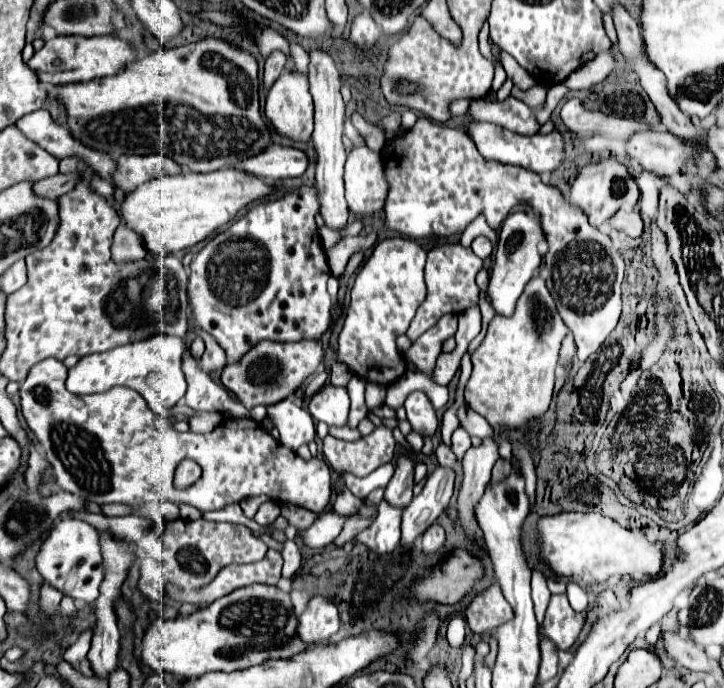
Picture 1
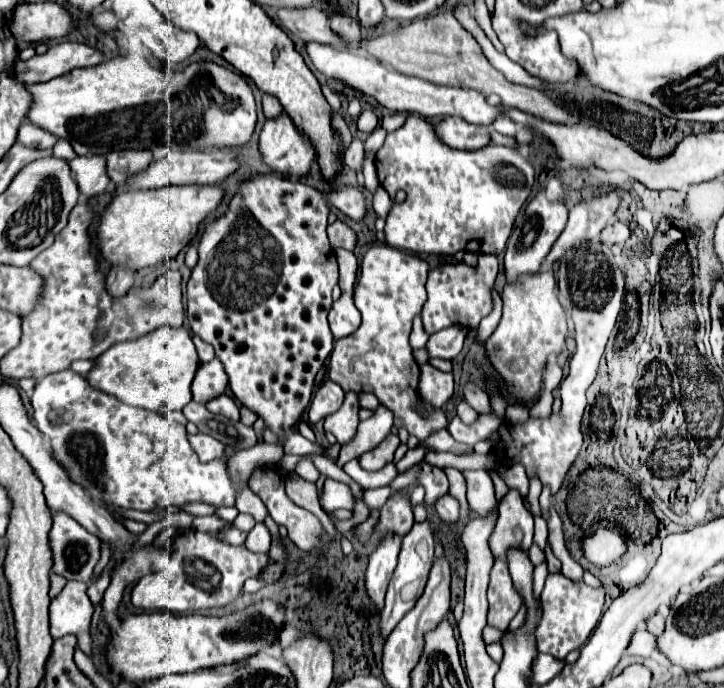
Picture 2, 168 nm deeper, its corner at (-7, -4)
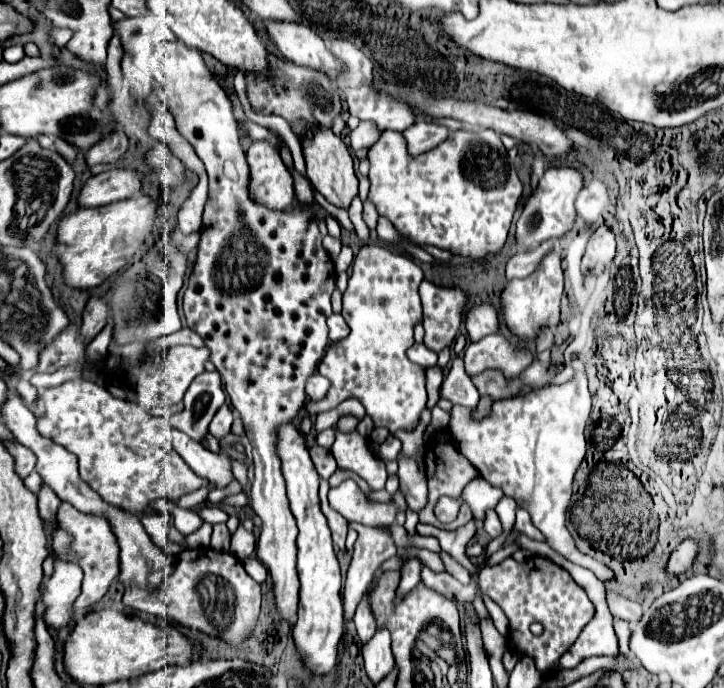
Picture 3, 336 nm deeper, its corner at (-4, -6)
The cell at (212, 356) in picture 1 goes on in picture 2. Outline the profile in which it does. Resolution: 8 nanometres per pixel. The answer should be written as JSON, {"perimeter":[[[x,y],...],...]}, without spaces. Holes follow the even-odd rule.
{"perimeter":[[[212,360],[202,364],[192,382],[192,400],[198,404],[206,404],[216,396],[224,394],[228,386],[228,376],[224,376],[224,366],[220,360]]]}

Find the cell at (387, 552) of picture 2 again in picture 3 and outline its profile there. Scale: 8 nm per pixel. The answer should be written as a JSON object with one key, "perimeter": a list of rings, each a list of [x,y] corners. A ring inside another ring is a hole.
{"perimeter":[[[379,568],[377,570],[377,578],[373,578],[373,582],[369,584],[369,590],[365,592],[365,598],[359,602],[359,606],[357,606],[357,612],[355,612],[355,616],[353,616],[353,622],[355,622],[355,628],[357,628],[357,636],[359,636],[359,640],[365,644],[371,636],[373,636],[373,632],[377,630],[377,618],[373,618],[373,610],[371,610],[371,602],[369,602],[369,598],[371,598],[371,590],[375,590],[377,588],[377,582],[379,582],[379,576],[383,574],[383,570]]]}

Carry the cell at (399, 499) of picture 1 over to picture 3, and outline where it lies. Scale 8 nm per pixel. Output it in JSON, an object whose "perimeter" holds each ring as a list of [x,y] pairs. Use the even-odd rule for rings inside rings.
{"perimeter":[[[351,522],[349,528],[357,530],[359,538],[355,542],[353,560],[347,572],[345,590],[343,590],[343,610],[345,620],[353,618],[363,592],[367,590],[377,568],[397,554],[397,546],[393,542],[391,530],[387,526],[361,526]]]}

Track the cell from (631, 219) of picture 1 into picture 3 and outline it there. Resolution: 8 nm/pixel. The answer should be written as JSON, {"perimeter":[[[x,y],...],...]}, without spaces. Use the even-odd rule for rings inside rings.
{"perimeter":[[[599,226],[593,236],[589,238],[585,256],[583,256],[583,272],[589,268],[595,270],[599,266],[607,266],[615,256],[615,234],[609,226]]]}

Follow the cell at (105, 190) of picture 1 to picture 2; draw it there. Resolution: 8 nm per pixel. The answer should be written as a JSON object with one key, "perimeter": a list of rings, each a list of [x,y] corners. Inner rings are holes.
{"perimeter":[[[76,156],[70,162],[74,180],[84,196],[96,196],[108,188],[106,160],[102,156]]]}

